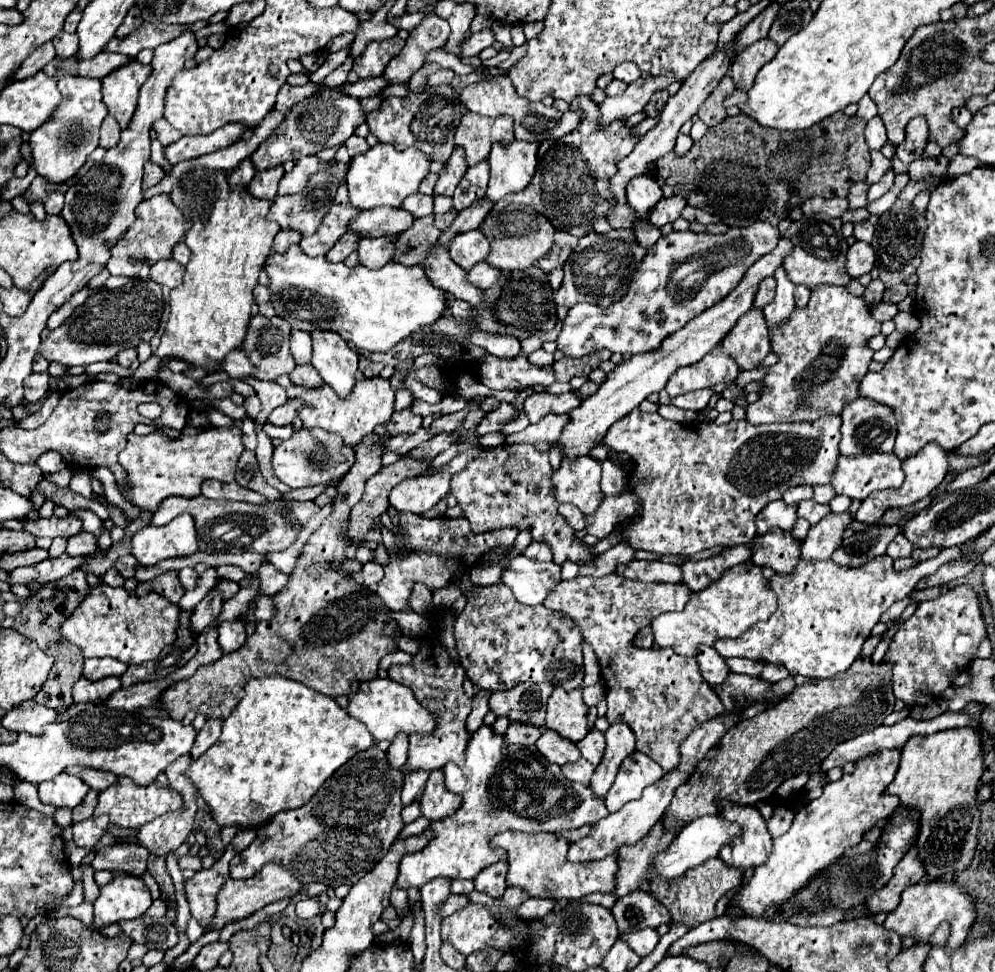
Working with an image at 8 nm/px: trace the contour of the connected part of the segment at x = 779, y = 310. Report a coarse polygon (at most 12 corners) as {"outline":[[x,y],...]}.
{"outline":[[783,267],[773,277],[777,281],[773,301],[763,309],[769,329],[791,315],[793,285]]}

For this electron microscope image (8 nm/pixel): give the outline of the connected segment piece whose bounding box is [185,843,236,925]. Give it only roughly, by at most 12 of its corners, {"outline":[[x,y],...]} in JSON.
{"outline":[[231,843],[223,857],[185,881],[191,915],[207,925],[217,889],[229,877]]}

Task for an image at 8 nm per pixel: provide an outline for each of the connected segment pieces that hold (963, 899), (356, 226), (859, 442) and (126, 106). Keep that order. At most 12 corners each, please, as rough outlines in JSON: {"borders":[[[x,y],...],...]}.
{"borders":[[[953,881],[907,887],[885,927],[927,941],[951,923],[951,949],[975,921]],[[393,207],[359,211],[349,229],[359,237],[407,231],[415,217]],[[859,397],[841,413],[845,455],[893,453],[895,415]],[[137,59],[101,79],[103,103],[127,129],[151,65]]]}

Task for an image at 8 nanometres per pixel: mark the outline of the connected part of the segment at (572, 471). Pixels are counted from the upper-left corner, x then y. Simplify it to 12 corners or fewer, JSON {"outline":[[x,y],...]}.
{"outline":[[591,457],[563,459],[553,497],[585,515],[603,493],[601,465]]}

